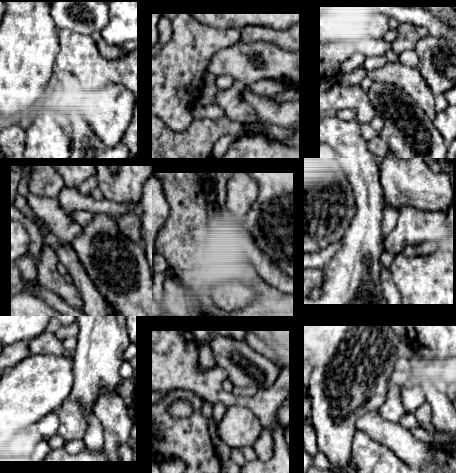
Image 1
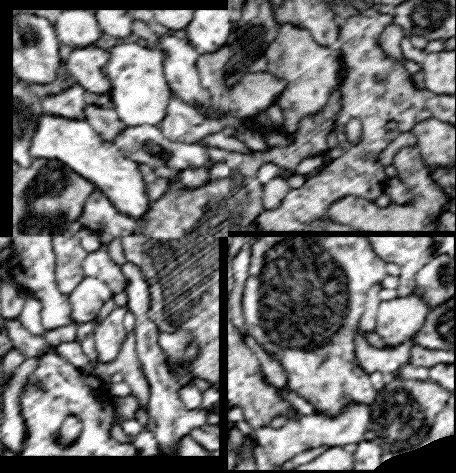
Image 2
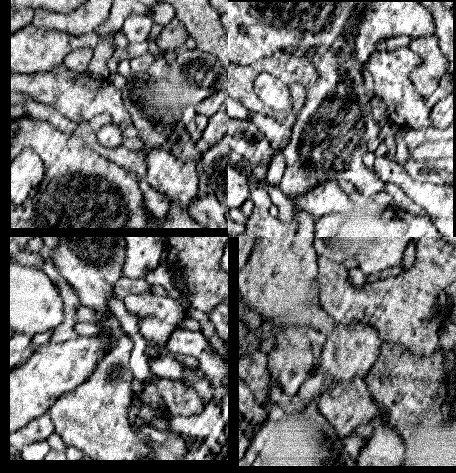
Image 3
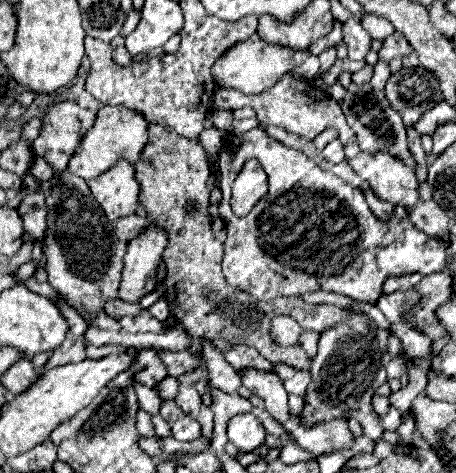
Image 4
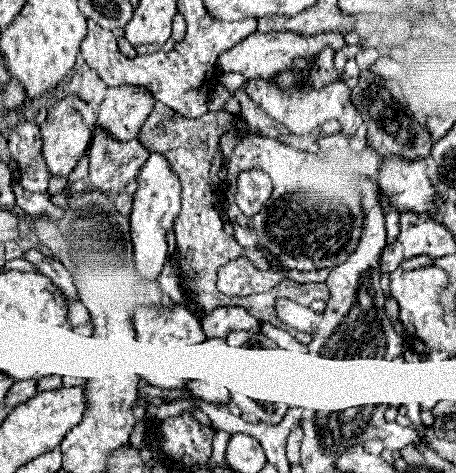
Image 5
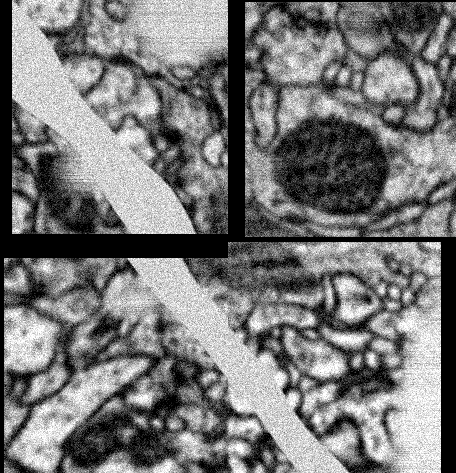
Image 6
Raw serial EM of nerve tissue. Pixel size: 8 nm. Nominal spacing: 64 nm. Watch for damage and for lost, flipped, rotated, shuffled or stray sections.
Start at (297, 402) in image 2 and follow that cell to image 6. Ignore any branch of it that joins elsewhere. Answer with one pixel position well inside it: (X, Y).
(445, 191)

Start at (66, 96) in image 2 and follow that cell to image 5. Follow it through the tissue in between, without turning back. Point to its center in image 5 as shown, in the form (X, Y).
(22, 391)

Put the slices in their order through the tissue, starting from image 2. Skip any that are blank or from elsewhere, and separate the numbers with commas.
2, 6, 4, 3, 5, 1

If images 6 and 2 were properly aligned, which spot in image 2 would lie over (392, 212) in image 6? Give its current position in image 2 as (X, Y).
(277, 366)

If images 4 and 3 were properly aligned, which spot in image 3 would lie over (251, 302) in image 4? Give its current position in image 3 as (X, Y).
(238, 59)

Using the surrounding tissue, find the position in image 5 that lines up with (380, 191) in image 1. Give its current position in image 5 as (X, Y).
(383, 210)

